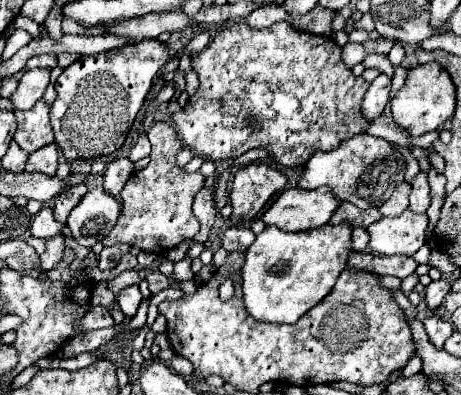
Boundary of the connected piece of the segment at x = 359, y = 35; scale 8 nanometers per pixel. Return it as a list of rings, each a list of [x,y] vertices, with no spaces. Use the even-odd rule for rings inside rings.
[[[353,30],[349,33],[349,41],[357,43],[361,43],[367,39],[376,40],[380,37],[381,35],[375,30],[372,32],[366,32],[365,30]]]

